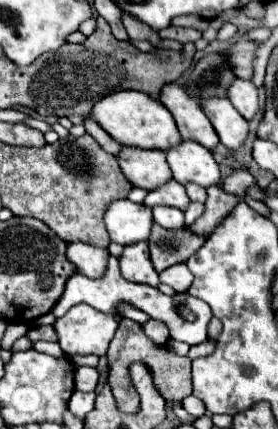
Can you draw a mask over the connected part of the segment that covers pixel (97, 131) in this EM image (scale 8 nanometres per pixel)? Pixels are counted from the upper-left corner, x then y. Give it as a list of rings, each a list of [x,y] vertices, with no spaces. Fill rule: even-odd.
[[[89,116],[83,120],[83,126],[85,126],[85,130],[97,140],[97,144],[105,150],[105,152],[111,152],[111,154],[117,154],[119,150],[121,150],[121,144],[119,142],[115,142],[95,120],[91,120]]]

